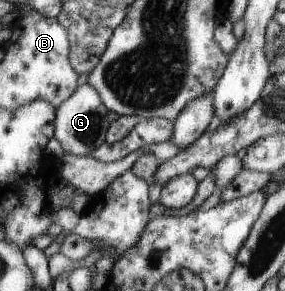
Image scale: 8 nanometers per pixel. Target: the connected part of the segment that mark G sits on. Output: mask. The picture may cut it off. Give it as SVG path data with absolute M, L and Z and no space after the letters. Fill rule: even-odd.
M89 82L83 83L55 108L52 137L60 143L63 153L79 157L87 156L104 142L106 129L110 124L105 117L107 111L97 90Z

